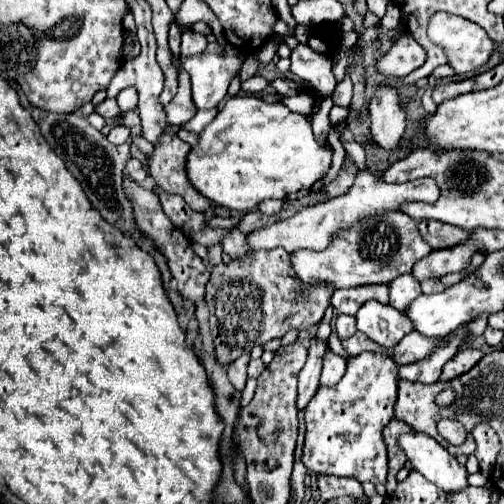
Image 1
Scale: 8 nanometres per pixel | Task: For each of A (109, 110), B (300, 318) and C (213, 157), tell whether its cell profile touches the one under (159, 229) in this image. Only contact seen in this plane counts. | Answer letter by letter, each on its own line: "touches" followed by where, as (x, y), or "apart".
A: apart
B: touches (205, 283)
C: apart

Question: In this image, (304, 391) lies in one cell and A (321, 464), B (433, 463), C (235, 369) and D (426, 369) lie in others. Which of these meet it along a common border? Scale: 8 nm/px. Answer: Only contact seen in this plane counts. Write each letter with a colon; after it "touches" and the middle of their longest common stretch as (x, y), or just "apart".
A: touches (311, 399)
B: apart
C: apart
D: apart

